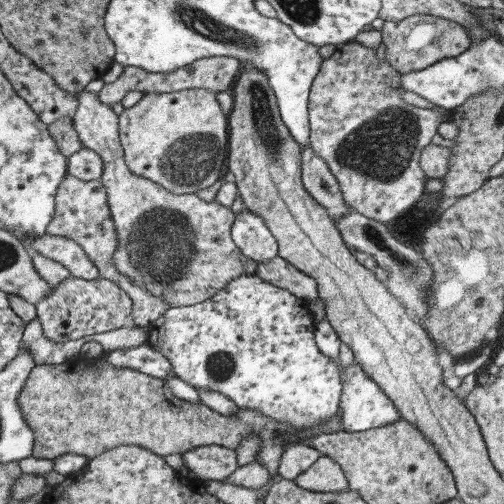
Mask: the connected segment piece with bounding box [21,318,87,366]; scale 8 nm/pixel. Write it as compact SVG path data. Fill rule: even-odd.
M35 318L30 323L25 324L22 332L21 350L32 354L34 366L41 363L60 365L65 361L70 361L75 356L79 356L79 348L86 340L86 338L81 337L68 340L66 343L54 343L42 335L39 319Z

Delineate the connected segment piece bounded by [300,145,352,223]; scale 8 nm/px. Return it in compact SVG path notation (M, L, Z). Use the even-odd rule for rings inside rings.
M310 145L300 148L300 177L306 193L326 210L331 222L336 223L345 214L352 213L344 203L336 178Z

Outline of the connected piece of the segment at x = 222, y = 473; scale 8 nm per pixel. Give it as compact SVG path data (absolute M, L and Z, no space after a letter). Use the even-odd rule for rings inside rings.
M216 445L187 450L181 453L181 459L194 479L204 483L211 480L221 482L237 468L235 452Z

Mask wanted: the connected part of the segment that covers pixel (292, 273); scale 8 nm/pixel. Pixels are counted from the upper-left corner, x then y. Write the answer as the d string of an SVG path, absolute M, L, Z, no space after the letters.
M276 256L262 262L255 262L256 272L259 278L278 286L284 291L289 291L293 296L303 299L305 302L318 302L316 281L306 274L299 272L286 260Z

